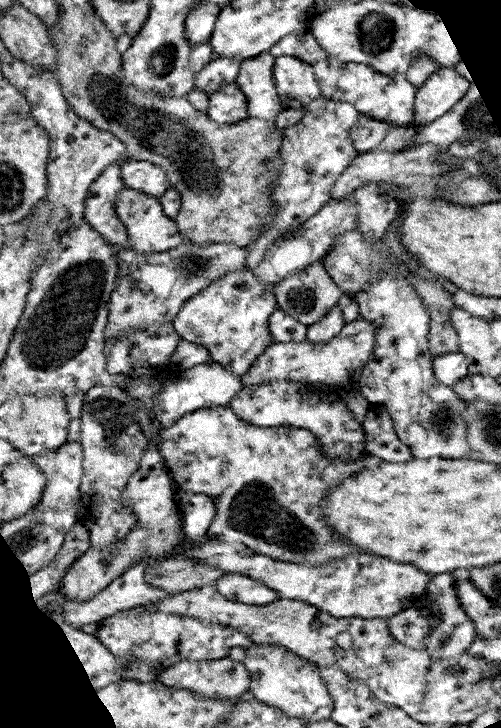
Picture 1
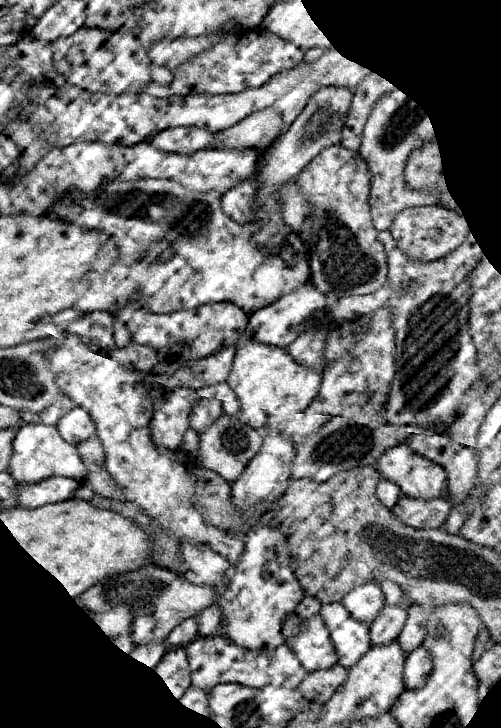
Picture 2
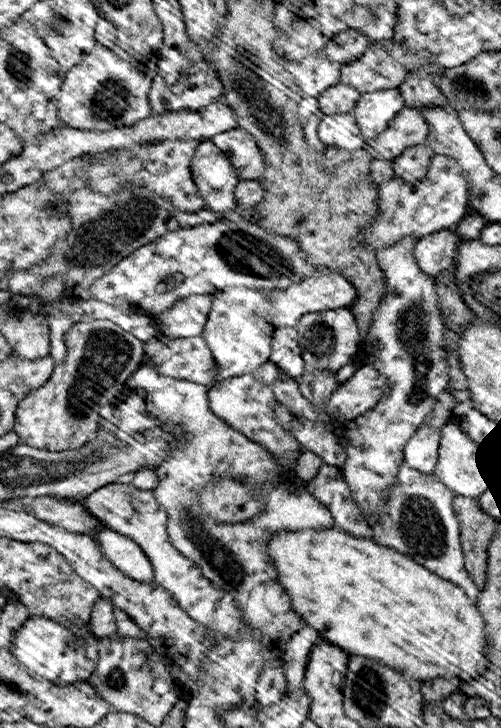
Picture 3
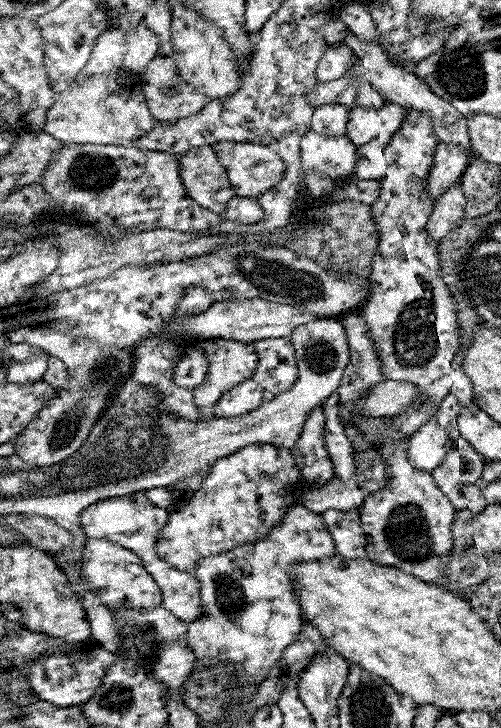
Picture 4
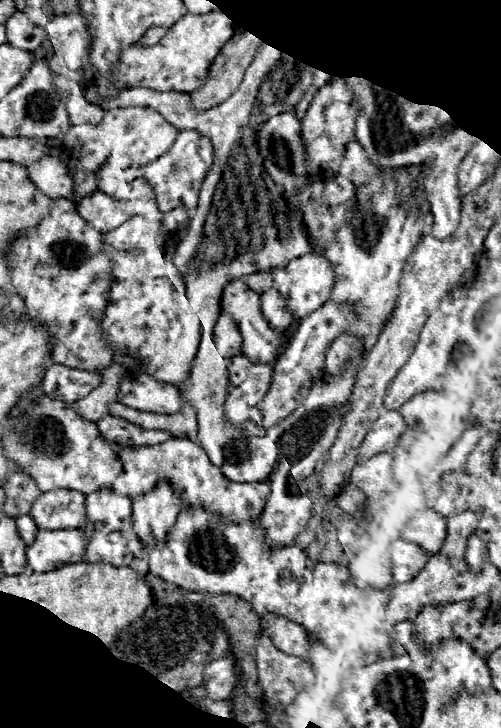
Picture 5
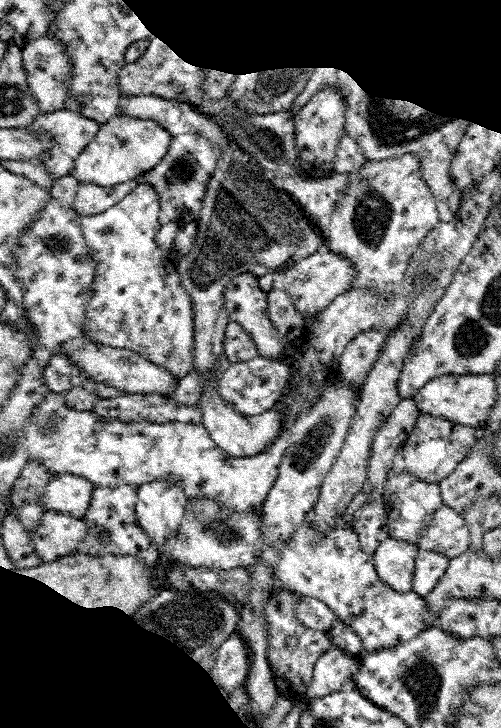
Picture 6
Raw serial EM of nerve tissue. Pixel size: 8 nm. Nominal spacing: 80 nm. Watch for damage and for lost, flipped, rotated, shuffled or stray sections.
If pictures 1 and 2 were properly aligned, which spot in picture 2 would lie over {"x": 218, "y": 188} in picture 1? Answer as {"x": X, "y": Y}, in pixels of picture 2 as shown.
{"x": 348, "y": 526}

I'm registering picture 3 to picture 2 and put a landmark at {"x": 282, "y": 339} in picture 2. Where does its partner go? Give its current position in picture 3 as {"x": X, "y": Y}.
{"x": 204, "y": 347}

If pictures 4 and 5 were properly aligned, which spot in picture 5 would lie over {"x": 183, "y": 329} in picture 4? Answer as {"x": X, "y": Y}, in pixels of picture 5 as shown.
{"x": 314, "y": 322}

